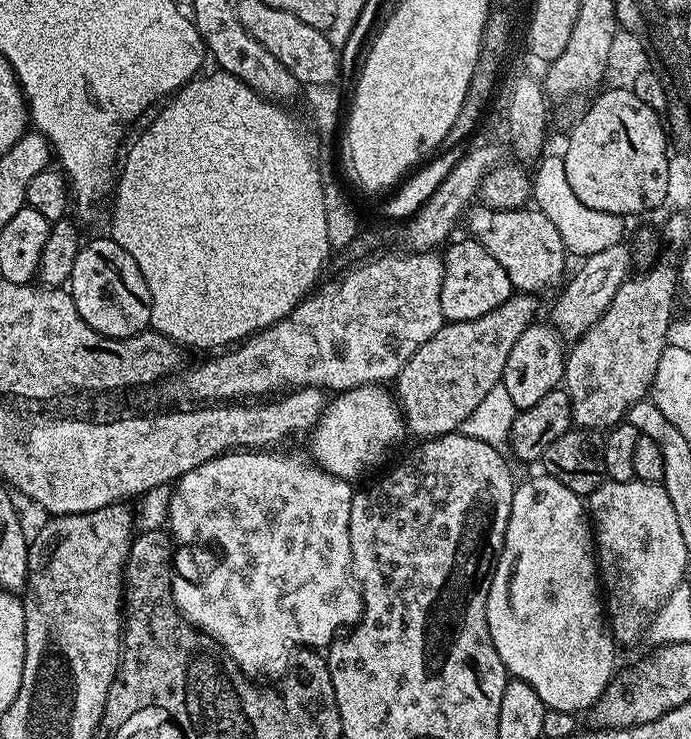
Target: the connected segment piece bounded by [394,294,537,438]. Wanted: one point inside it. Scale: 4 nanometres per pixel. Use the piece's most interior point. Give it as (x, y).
(446, 378)

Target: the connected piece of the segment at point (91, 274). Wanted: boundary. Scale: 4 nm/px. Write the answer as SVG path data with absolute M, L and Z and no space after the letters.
M110 238L81 243L78 258L74 258L70 291L78 306L78 314L82 314L84 321L103 336L121 340L145 331L152 323L152 295L146 286L146 278L142 278L138 262L134 262L134 258L130 258L130 254L126 254L126 250L122 250L122 246Z

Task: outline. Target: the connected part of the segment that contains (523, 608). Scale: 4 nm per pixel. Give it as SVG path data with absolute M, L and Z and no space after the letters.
M537 474L533 480L528 480L525 484L517 483L515 485L512 493L512 509L504 535L504 544L496 557L496 563L488 581L486 622L490 630L490 638L494 638L494 650L498 650L498 658L502 658L509 677L529 684L534 690L534 694L538 694L538 698L542 698L545 709L573 714L587 713L614 678L614 673L617 671L616 651L618 651L618 645L612 638L606 619L606 604L602 599L602 585L598 575L594 529L590 523L590 516L586 511L586 504L582 497L574 490L566 490L566 486L562 486L562 482L558 482L552 476Z

